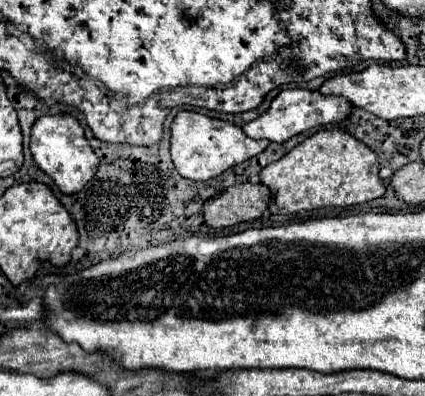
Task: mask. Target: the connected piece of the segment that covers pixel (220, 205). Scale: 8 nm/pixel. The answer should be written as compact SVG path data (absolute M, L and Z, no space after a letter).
M239 183L221 195L205 201L203 217L209 227L229 227L241 221L259 219L267 209L271 191L263 183Z

